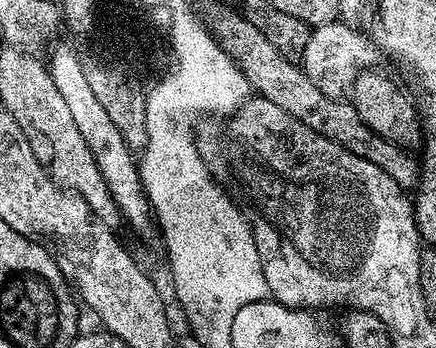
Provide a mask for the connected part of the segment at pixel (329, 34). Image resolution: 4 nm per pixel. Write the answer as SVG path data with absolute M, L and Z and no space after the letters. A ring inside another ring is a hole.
M340 20L312 27L309 31L307 48L303 59L303 69L311 84L319 92L327 92L332 98L345 98L352 95L355 80L364 70L378 65L377 43L365 30L356 30Z

